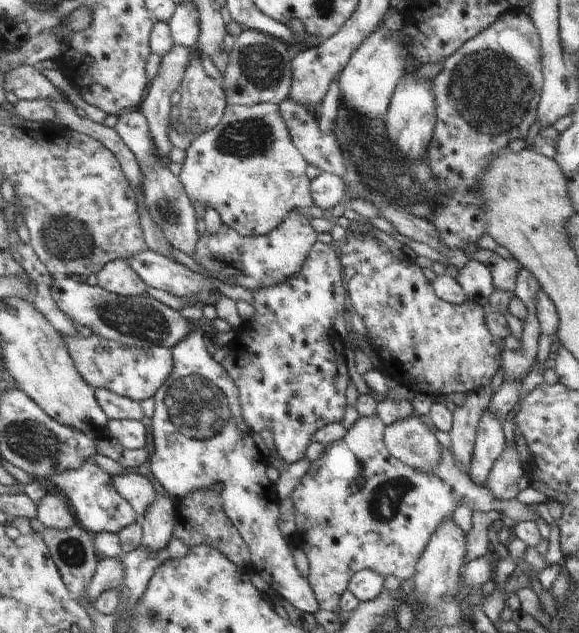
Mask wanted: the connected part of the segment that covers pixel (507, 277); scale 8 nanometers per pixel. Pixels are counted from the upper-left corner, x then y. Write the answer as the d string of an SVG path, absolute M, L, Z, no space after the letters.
M478 250L474 256L470 256L470 260L476 260L488 268L492 286L496 290L508 290L508 292L514 290L518 272L522 270L522 266L514 258L502 258L502 256L496 256L494 252Z

